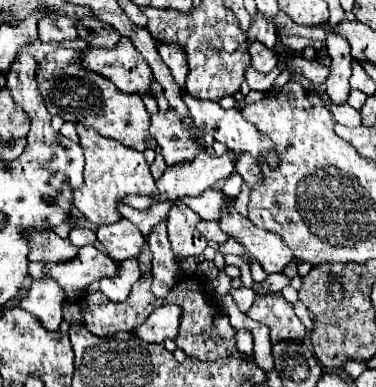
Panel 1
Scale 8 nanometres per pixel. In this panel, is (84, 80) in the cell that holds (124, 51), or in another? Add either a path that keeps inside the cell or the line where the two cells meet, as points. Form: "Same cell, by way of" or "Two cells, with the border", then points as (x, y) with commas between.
Two cells, with the border (82, 53), (81, 62), (83, 68), (97, 71), (100, 75), (107, 77), (123, 94), (138, 94), (141, 97)

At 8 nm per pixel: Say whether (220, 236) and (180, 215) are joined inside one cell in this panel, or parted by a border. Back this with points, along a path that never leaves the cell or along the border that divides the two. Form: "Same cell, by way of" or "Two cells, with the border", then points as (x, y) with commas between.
Two cells, with the border (201, 220), (196, 225), (196, 229), (199, 231), (199, 234), (203, 235), (203, 238), (207, 239), (207, 241)

